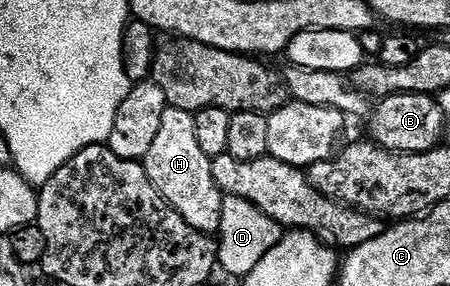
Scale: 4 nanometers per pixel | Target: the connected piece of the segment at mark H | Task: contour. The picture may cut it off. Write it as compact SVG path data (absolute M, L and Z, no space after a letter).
M166 107L164 118L160 118L160 131L152 142L148 154L140 161L146 167L152 186L170 205L182 215L184 222L192 230L207 234L217 233L222 221L222 201L224 194L212 172L213 159L200 150L196 138L196 122L193 112Z

